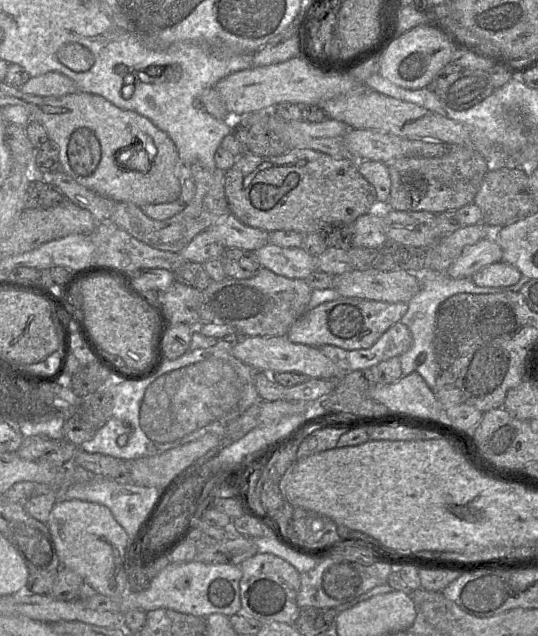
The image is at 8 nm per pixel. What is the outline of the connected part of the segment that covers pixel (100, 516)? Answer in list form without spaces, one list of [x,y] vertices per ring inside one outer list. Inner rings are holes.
[[[58,499],[47,525],[61,567],[72,569],[98,594],[105,595],[118,604],[132,593],[128,570],[124,566],[124,553],[128,547],[129,536],[108,507],[79,499]]]

